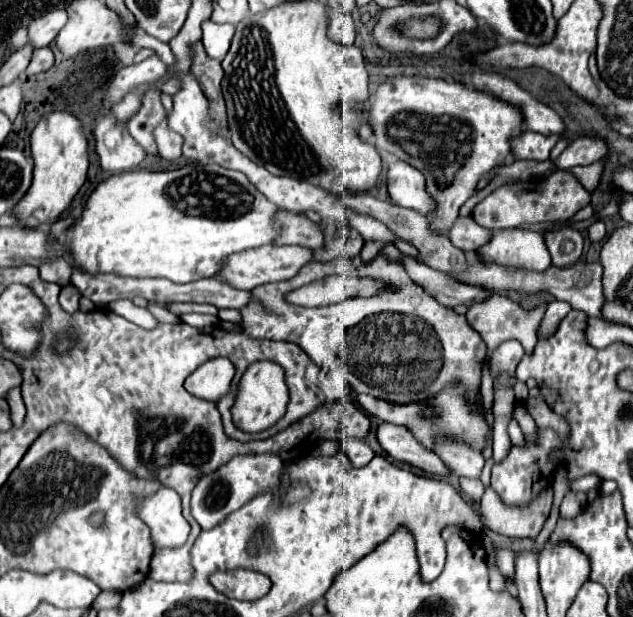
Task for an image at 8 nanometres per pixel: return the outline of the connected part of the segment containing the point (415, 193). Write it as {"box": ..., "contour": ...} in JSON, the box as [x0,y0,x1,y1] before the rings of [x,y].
{"box":[387,161,437,215],"contour":[[[397,161],[389,165],[387,189],[391,201],[401,207],[419,211],[421,215],[433,215],[433,211],[437,209],[437,201],[431,197],[431,193],[425,187],[423,173],[405,161]]]}

